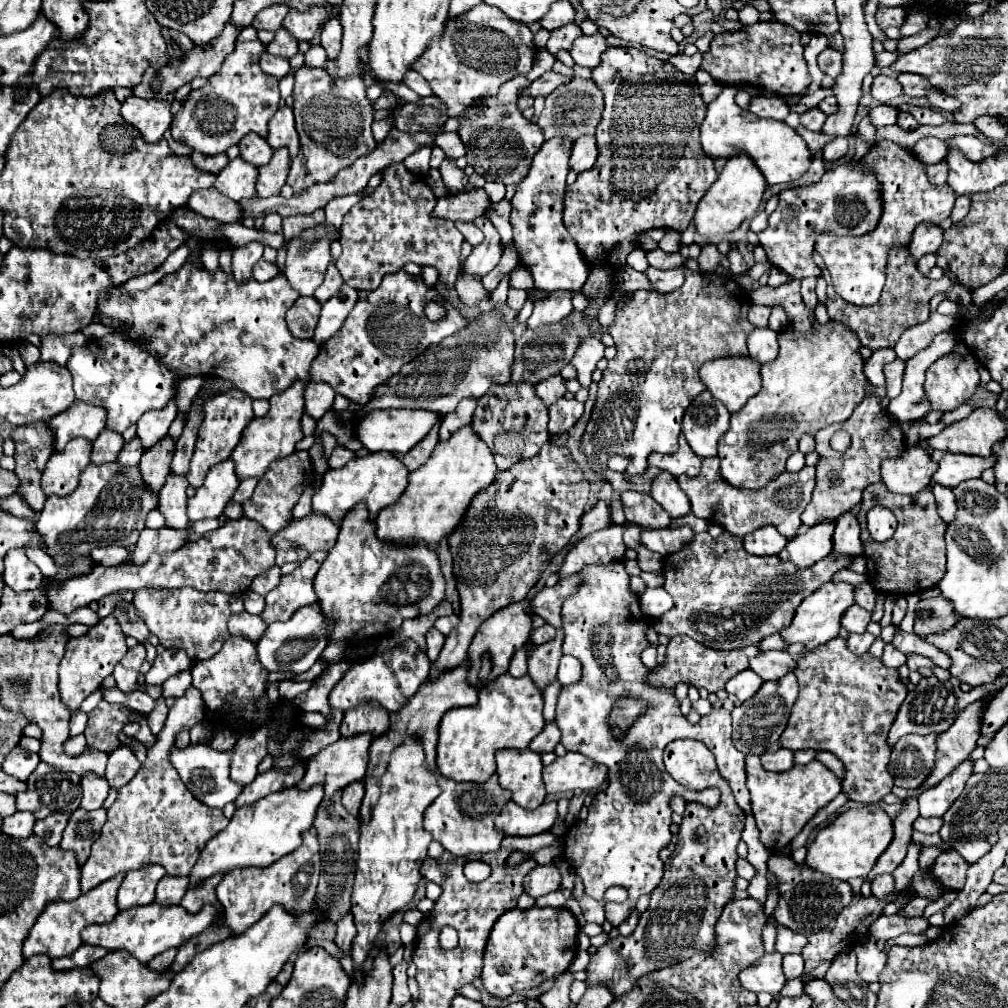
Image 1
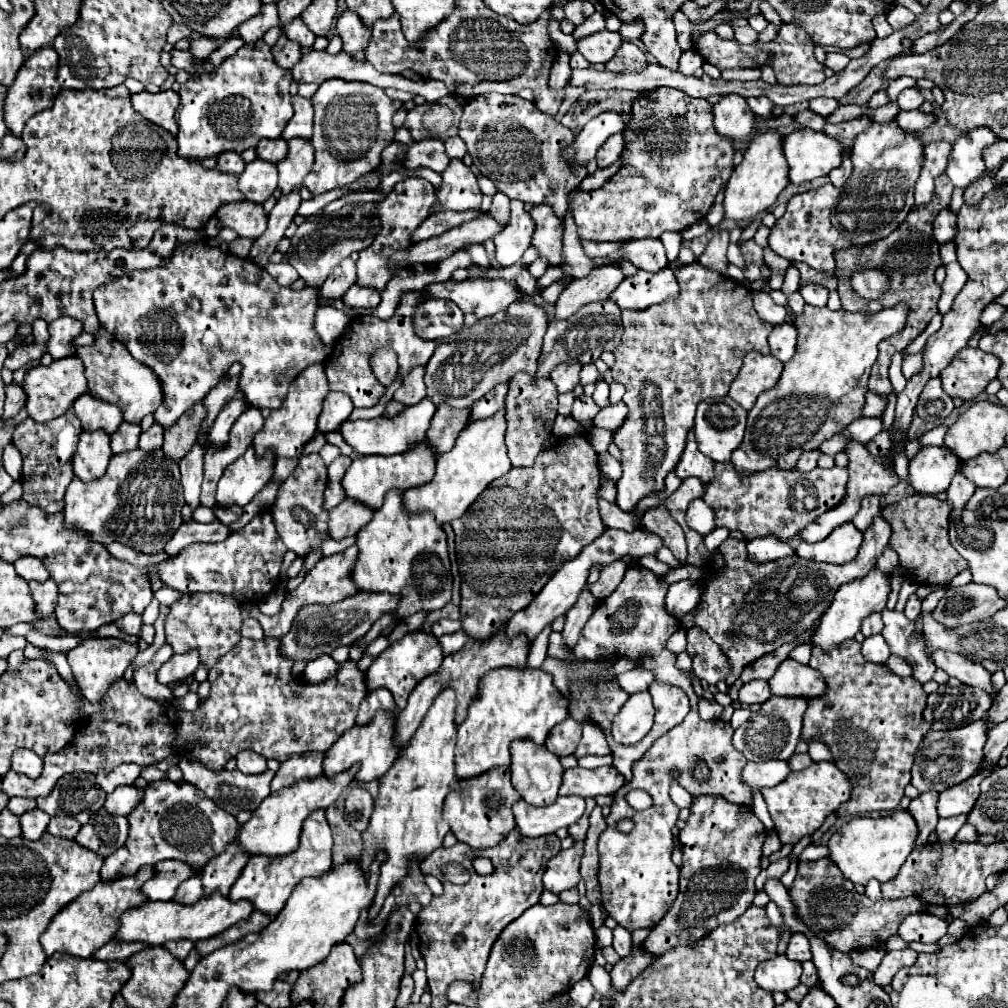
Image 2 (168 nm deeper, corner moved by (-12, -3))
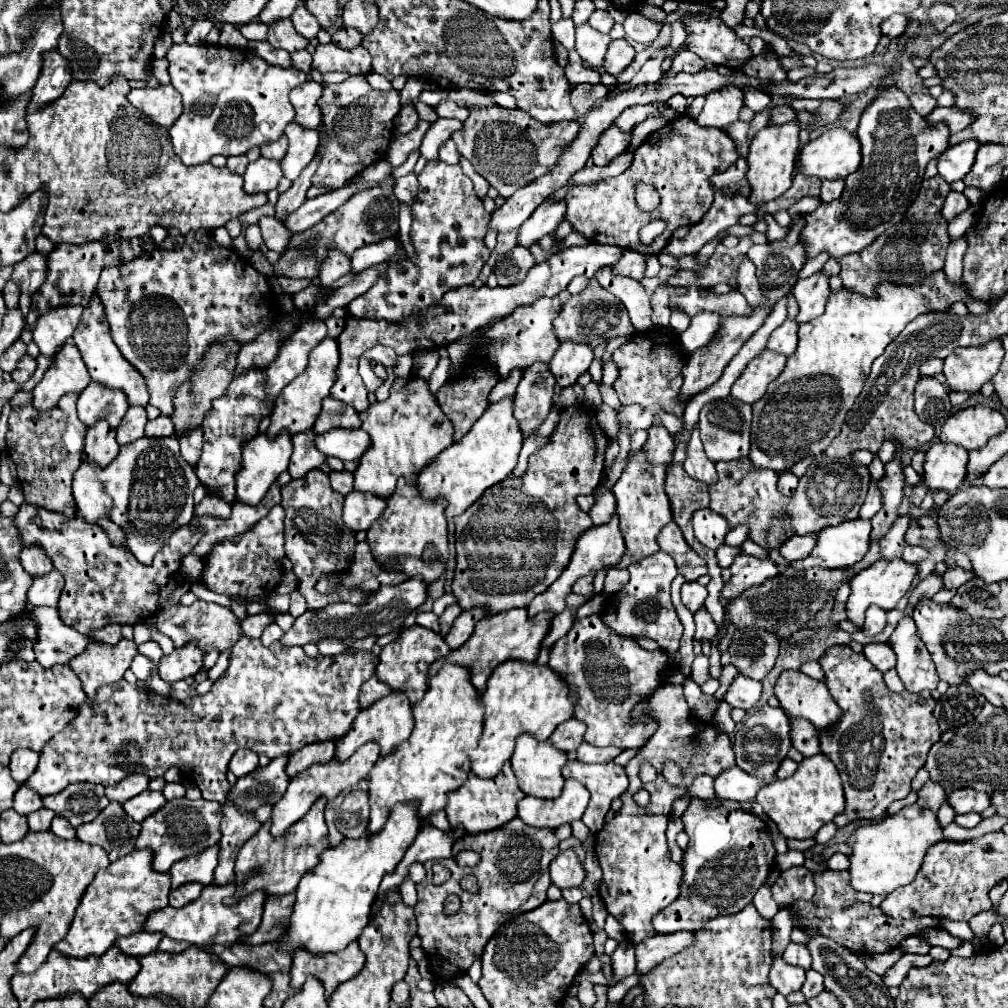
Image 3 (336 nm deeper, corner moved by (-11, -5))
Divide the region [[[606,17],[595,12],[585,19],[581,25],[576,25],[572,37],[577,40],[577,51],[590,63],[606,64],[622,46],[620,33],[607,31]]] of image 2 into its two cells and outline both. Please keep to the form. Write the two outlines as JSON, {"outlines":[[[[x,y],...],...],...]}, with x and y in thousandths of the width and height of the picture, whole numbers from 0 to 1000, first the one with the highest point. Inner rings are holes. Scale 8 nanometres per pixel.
{"outlines":[[[[590,12],[587,17],[580,19],[579,23],[576,25],[571,25],[569,31],[567,32],[567,37],[570,40],[578,39],[579,37],[584,37],[584,35],[592,34],[593,31],[601,28],[600,22],[601,17],[594,12]]],[[[602,29],[593,31],[592,34],[584,35],[572,41],[572,51],[585,63],[601,63],[617,46],[615,33],[607,33]]]]}

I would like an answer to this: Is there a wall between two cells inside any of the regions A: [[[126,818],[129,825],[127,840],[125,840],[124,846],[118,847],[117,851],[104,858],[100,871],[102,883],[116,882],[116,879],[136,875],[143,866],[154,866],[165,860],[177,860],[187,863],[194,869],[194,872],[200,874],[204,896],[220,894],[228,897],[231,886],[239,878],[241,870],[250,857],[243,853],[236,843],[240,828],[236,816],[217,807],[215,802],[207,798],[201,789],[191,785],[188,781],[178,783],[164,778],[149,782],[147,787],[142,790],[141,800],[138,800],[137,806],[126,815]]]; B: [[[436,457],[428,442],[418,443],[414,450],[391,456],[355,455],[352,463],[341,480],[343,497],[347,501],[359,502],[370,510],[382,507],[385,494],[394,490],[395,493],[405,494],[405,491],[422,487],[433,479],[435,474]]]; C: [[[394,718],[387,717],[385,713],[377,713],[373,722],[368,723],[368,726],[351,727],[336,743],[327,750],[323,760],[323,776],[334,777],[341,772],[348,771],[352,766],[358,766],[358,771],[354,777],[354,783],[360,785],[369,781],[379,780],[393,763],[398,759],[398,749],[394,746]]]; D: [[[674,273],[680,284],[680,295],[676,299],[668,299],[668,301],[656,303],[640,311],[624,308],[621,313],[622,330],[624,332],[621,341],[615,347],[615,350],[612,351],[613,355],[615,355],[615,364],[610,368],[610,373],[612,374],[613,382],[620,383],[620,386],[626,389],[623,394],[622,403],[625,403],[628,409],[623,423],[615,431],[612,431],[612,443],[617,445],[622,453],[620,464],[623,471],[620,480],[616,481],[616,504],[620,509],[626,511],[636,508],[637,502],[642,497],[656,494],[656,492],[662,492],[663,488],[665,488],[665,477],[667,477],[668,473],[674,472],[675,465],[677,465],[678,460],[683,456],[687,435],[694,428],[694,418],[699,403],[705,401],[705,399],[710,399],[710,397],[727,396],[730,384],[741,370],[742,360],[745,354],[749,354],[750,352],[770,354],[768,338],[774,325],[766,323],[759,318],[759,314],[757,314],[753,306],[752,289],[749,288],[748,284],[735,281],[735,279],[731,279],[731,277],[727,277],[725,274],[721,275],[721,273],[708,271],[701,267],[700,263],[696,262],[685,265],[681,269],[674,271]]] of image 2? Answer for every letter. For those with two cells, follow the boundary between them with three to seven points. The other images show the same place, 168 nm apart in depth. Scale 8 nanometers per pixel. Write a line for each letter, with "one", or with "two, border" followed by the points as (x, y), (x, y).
A: two, border (235, 842), (228, 845), (214, 857), (201, 870), (200, 874)
B: one
C: one
D: one

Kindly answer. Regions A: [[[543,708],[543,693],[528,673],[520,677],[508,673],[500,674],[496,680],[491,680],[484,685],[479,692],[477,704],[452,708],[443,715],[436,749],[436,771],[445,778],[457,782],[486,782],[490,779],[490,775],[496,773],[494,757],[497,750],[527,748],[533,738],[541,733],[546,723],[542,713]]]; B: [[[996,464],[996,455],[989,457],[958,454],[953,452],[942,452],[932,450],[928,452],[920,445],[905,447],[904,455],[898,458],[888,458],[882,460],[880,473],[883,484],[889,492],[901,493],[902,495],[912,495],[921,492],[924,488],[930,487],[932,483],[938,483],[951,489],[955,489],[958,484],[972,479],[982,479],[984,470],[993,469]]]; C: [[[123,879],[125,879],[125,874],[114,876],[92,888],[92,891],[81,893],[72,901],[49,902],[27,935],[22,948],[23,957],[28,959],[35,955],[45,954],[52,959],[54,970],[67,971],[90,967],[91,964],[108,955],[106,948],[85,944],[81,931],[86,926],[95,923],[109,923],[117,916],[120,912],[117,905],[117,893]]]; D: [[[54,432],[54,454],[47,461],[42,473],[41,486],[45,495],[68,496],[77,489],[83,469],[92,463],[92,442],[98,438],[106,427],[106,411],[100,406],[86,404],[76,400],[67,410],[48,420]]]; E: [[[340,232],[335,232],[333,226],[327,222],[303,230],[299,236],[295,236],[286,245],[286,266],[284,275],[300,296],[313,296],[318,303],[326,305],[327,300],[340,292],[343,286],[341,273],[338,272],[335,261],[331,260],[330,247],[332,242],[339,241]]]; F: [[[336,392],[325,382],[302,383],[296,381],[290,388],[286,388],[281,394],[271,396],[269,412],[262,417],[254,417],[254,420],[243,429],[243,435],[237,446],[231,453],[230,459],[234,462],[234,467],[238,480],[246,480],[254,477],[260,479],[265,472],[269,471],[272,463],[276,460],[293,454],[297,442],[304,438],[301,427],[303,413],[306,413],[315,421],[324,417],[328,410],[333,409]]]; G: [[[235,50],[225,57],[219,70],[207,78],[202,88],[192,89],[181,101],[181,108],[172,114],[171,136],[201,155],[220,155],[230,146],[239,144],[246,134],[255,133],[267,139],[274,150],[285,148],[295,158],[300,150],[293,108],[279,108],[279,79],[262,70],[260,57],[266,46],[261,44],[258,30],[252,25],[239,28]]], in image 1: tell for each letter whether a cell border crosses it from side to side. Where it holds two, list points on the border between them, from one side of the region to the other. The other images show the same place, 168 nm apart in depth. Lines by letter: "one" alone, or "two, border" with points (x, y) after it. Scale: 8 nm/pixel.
A: one
B: two, border (930, 452), (929, 455), (937, 464), (937, 468), (931, 478), (932, 482)
C: two, border (83, 943), (68, 955), (52, 959)
D: two, border (91, 443), (85, 438), (76, 437), (71, 439), (62, 450), (54, 451)
E: two, border (331, 260), (324, 272), (322, 281), (313, 295)
F: two, border (306, 383), (303, 393), (305, 412)
G: two, border (278, 107), (267, 123), (266, 137)

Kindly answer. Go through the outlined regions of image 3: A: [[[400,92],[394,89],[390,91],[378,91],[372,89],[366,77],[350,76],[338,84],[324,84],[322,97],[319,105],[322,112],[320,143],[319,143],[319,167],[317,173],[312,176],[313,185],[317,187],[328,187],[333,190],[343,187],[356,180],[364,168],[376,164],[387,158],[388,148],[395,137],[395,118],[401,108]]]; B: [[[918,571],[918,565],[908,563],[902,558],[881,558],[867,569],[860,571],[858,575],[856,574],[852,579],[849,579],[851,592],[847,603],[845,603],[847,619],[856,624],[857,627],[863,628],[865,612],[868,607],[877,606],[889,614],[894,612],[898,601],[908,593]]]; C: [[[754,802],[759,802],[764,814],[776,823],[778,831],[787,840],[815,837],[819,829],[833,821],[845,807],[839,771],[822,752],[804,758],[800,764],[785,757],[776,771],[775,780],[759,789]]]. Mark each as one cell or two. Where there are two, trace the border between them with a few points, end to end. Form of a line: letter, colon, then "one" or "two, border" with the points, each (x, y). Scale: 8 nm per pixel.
A: one
B: one
C: two, border (798, 764), (795, 771), (789, 776), (775, 780)

